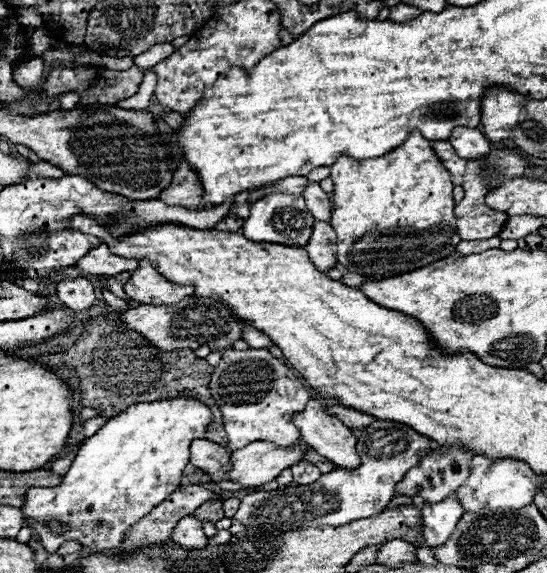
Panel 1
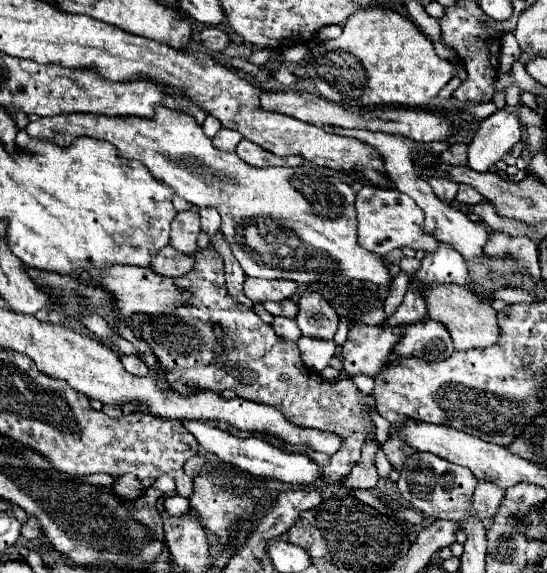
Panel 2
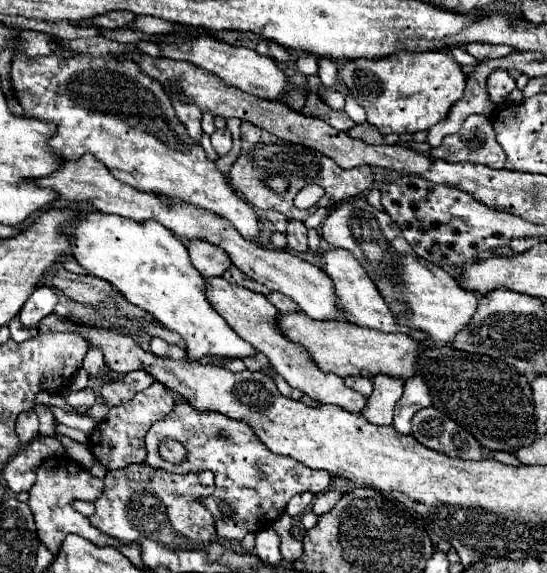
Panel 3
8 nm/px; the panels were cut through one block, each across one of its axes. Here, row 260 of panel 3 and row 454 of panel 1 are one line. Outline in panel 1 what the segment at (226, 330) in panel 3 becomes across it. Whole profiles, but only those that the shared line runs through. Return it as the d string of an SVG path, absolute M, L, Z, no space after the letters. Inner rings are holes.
M176 396L156 402L140 402L132 408L110 418L92 438L86 438L80 446L76 460L64 474L62 484L54 488L32 488L24 500L24 516L28 516L30 528L34 528L44 544L44 548L54 554L62 542L78 540L82 546L92 550L110 550L120 544L124 532L144 518L156 504L164 502L180 486L180 476L190 462L192 440L204 438L206 428L214 422L214 416L206 404L192 396ZM46 520L56 520L68 530L64 534L48 532Z

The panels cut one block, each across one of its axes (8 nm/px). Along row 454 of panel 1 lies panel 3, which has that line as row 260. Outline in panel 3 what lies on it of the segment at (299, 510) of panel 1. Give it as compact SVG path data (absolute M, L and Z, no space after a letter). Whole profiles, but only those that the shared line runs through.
M364 196L350 198L338 208L330 210L322 222L320 236L334 248L350 250L370 274L372 282L380 288L380 294L398 322L412 330L426 332L436 346L448 344L476 312L476 294L462 288L440 266L428 264L416 256L410 244L404 240L400 226L386 212L370 206Z

